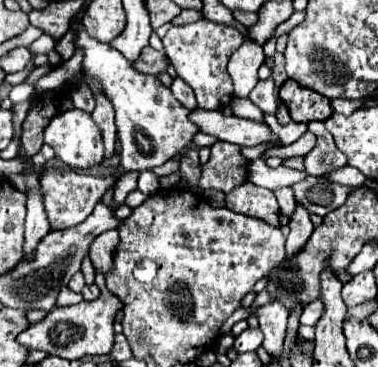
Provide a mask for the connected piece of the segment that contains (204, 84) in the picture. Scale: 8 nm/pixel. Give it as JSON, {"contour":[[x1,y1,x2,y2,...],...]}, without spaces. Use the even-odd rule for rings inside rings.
{"contour":[[198,20,186,26,172,26,168,34,162,38,166,56,170,58,176,74,190,84,190,88,196,94,198,108,204,110,220,110,226,104,230,104,234,96,232,78,226,70,228,58,232,52,236,52,244,42,244,36,234,28,226,24,216,24,210,20]]}

